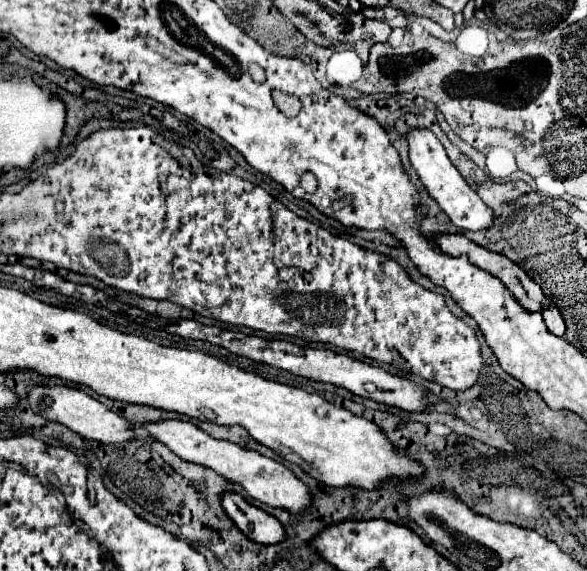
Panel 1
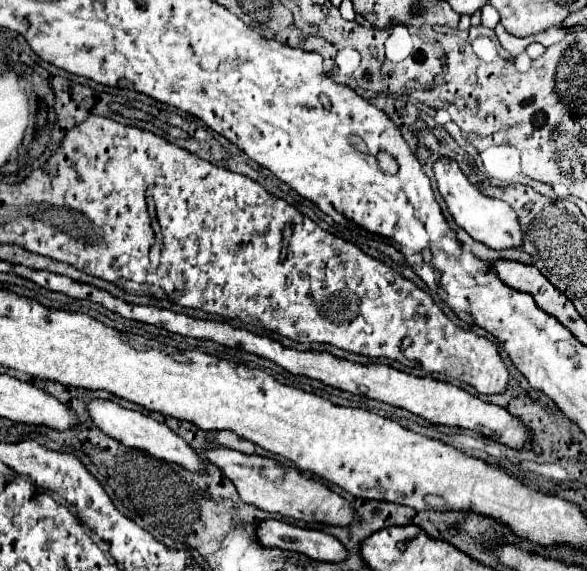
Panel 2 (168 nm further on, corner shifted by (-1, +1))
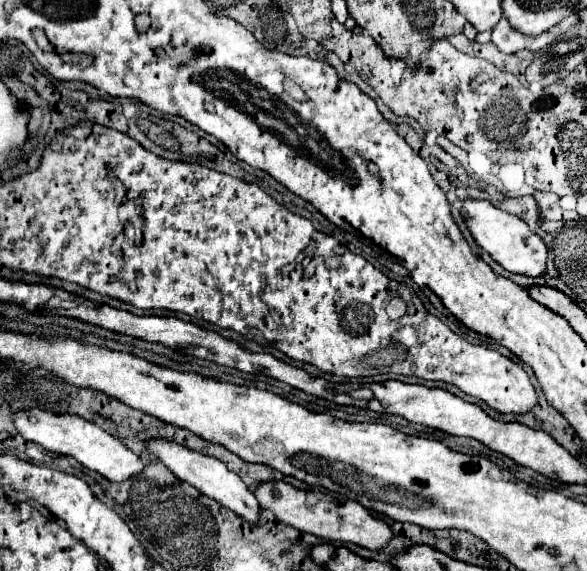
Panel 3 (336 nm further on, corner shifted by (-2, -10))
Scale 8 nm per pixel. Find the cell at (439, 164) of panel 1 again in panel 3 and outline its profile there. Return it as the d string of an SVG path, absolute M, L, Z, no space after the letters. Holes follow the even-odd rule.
M464 199L462 211L466 217L466 227L472 233L474 241L506 271L522 273L528 277L538 277L544 273L544 265L548 257L546 245L536 233L528 229L528 225L520 217L504 213L498 207L494 207L490 201L480 201L480 199Z

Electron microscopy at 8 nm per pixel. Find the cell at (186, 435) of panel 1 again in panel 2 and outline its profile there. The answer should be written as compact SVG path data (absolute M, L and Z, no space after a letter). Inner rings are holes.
M211 448L205 452L205 456L225 472L225 476L237 486L239 496L245 504L253 504L265 512L281 514L287 518L295 518L301 522L319 522L325 526L335 524L351 524L351 504L329 490L325 484L305 478L299 470L283 466L281 462L273 458L263 456L247 456L235 450L227 448Z

